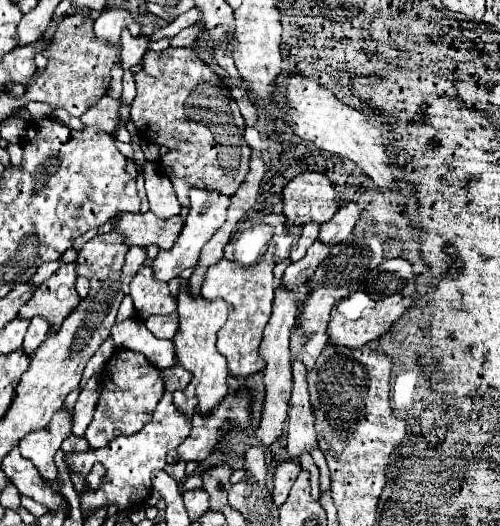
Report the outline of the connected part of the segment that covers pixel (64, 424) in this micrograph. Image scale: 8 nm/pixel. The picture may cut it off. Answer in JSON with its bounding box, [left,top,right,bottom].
[18,407,72,481]

